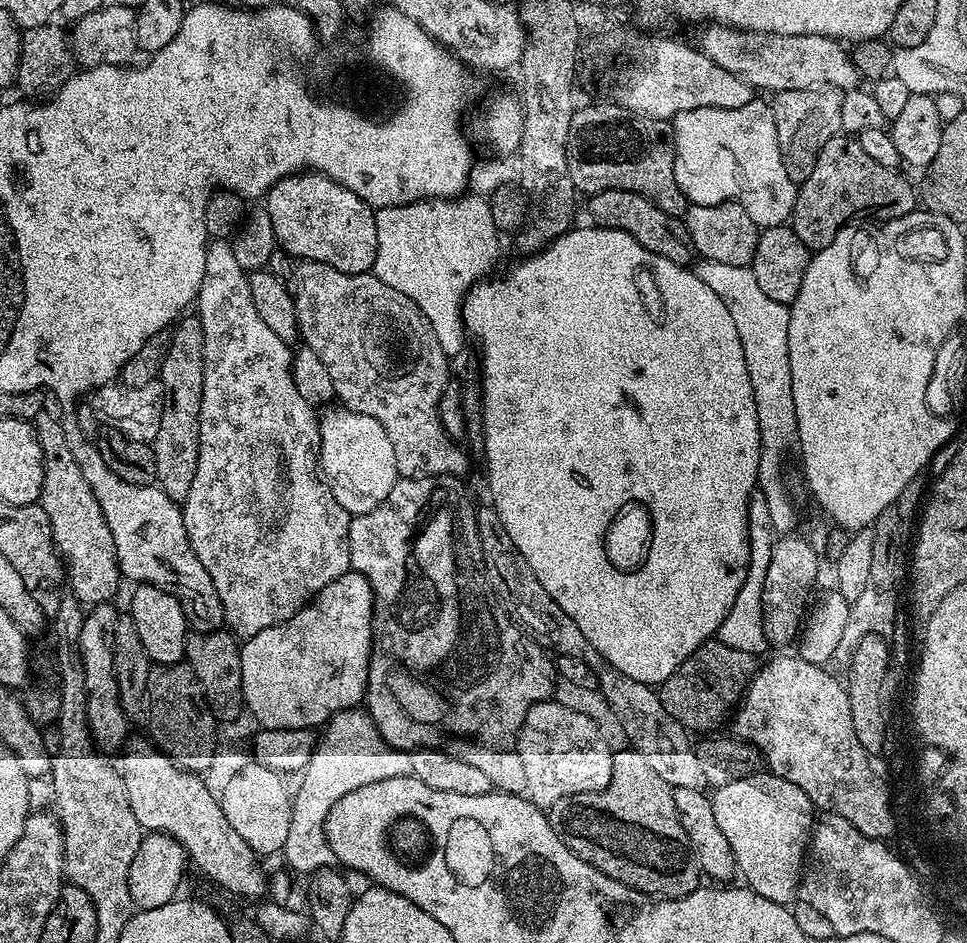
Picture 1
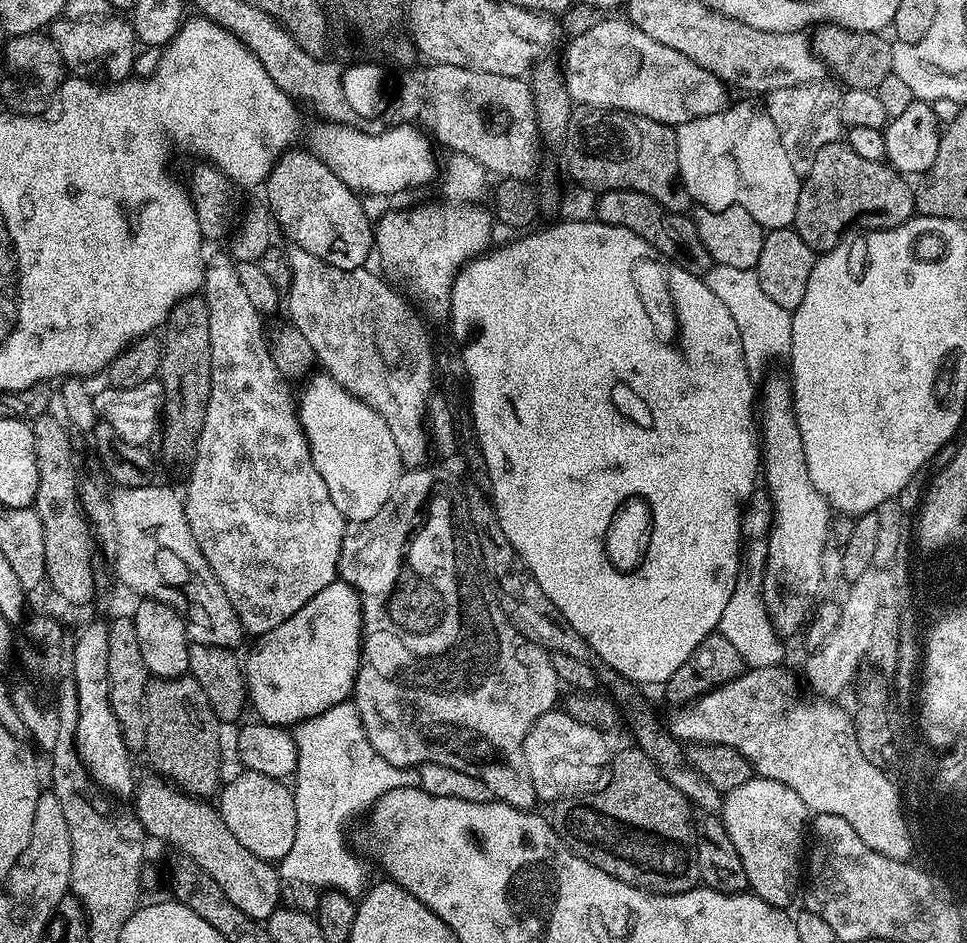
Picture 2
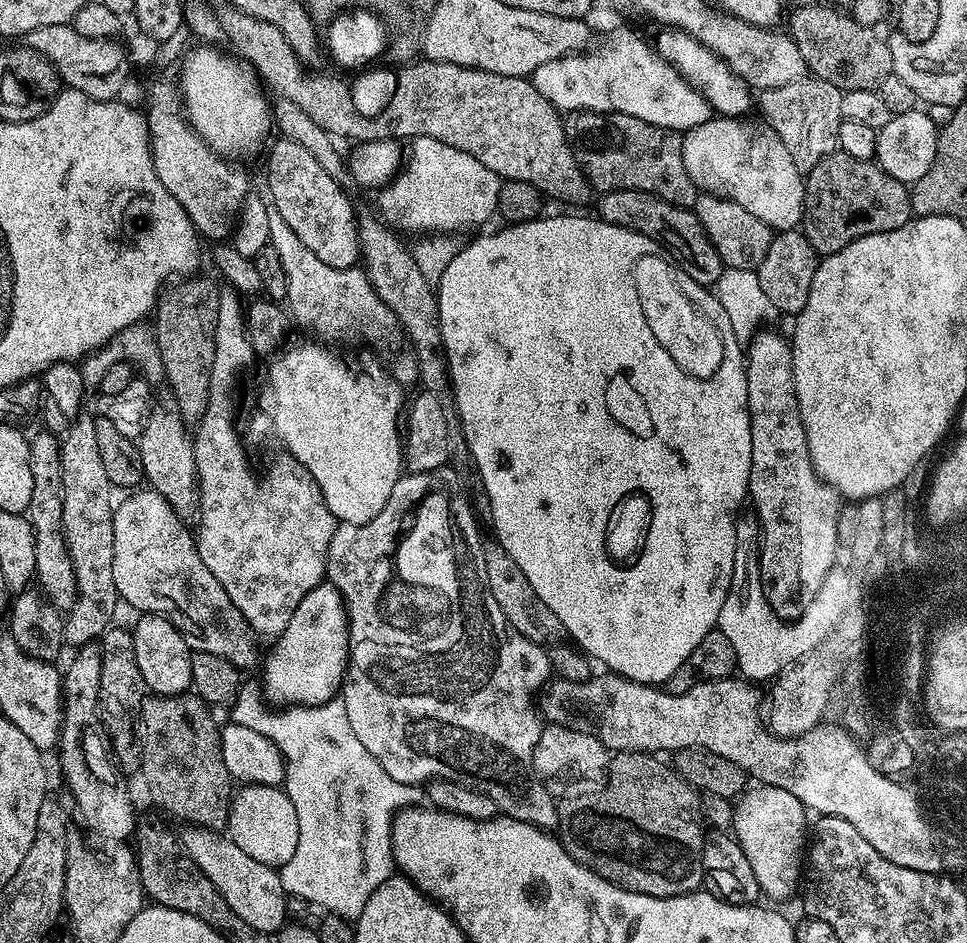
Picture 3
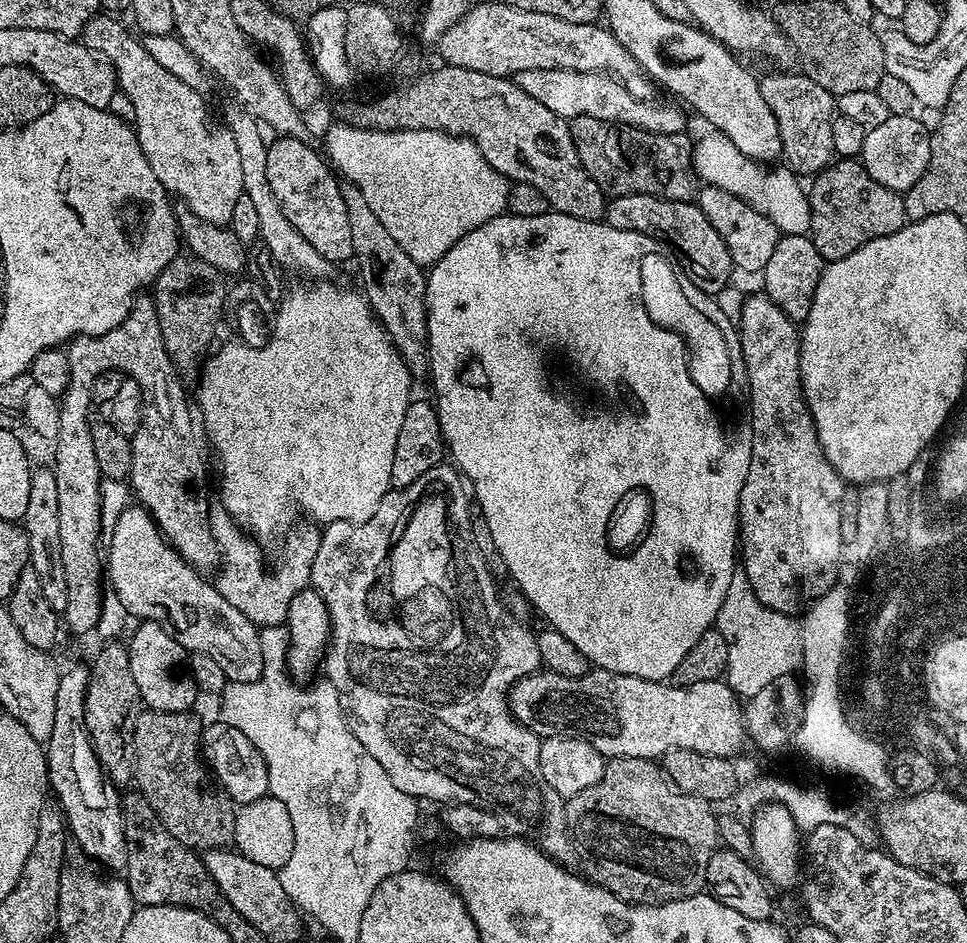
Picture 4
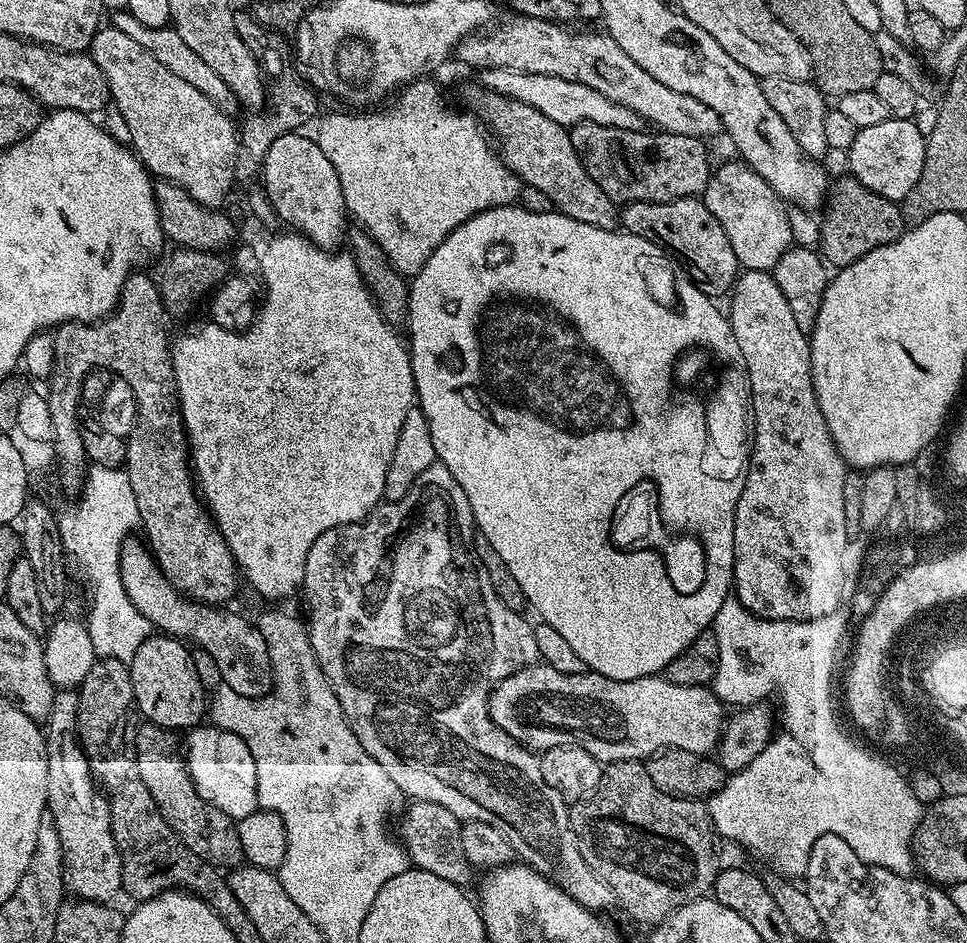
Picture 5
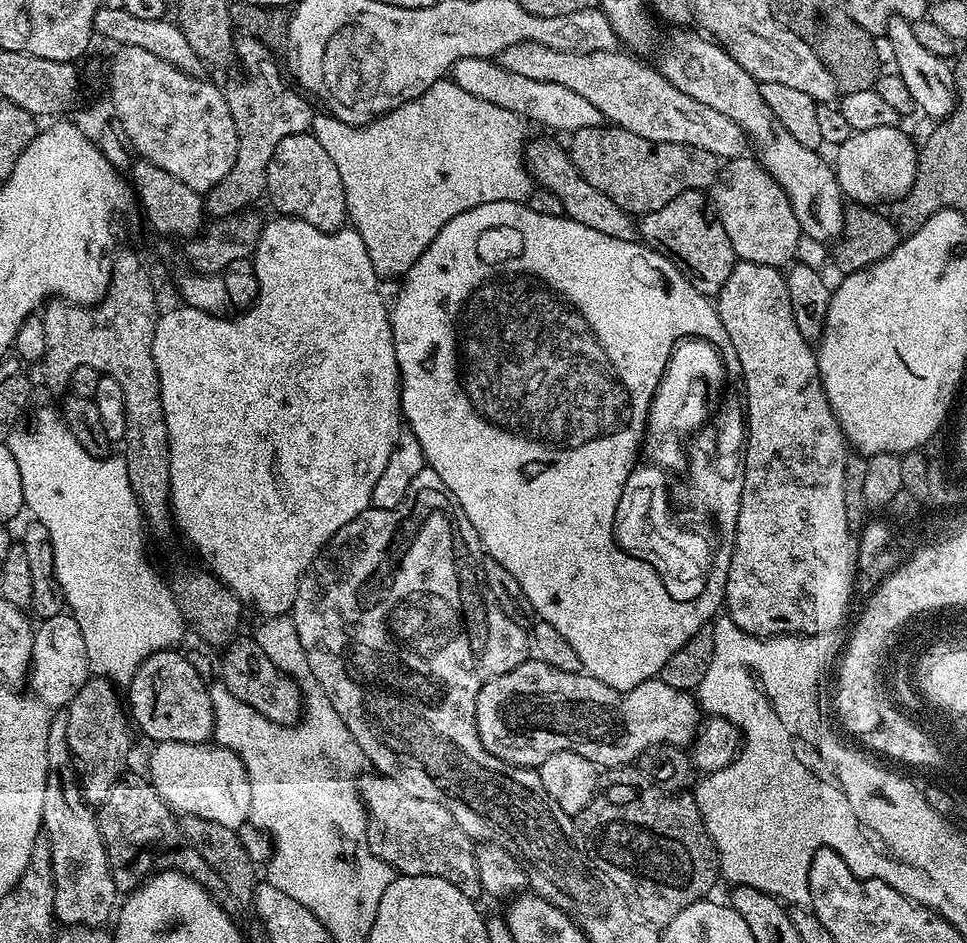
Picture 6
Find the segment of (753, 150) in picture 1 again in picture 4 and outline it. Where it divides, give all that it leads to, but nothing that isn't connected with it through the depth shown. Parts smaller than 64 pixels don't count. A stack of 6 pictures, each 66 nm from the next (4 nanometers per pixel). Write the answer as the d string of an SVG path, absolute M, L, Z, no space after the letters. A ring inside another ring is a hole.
M712 130L709 133L700 141L697 139L692 150L692 169L696 171L697 177L705 185L721 188L742 198L754 210L770 218L770 222L774 222L781 233L789 236L809 235L812 211L808 205L805 185L800 185L803 184L801 177L787 166L772 168L776 166L750 159L723 132Z

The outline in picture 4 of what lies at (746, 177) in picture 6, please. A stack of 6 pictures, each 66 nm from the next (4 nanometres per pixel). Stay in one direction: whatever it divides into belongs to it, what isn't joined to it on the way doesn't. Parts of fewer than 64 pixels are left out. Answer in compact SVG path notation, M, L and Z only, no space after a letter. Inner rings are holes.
M704 186L699 189L698 203L702 214L710 220L710 226L718 230L726 250L730 250L730 258L737 269L744 272L763 273L766 262L770 262L770 254L774 254L774 246L780 241L781 233L758 210L754 210L742 198L730 194L721 188Z

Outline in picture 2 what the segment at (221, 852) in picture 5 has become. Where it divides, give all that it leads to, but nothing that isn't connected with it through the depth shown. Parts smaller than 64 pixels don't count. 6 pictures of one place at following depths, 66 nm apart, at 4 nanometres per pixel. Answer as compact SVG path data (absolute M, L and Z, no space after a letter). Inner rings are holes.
M190 674L177 676L175 680L149 679L146 686L146 742L143 751L148 752L148 760L155 771L165 780L176 785L181 792L197 798L212 798L221 787L220 780L220 728L222 721L216 717L206 698L206 690Z

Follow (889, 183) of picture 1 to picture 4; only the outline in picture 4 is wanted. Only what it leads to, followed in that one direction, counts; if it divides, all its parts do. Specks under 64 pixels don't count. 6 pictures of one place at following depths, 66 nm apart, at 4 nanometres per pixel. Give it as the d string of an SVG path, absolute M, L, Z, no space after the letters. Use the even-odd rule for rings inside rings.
M856 158L837 159L821 172L817 172L815 176L811 177L807 194L808 205L812 211L810 214L810 235L821 260L825 262L846 258L846 254L854 254L854 250L858 250L858 246L862 246L874 238L894 234L906 223L903 195L882 186L882 182L874 182L874 178L870 178L863 163Z

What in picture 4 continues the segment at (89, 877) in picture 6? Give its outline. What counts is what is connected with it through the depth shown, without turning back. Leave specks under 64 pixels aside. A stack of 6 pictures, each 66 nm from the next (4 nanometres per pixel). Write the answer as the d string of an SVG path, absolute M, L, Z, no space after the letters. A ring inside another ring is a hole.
M76 664L60 673L55 699L54 728L46 743L48 758L48 782L56 791L55 803L64 814L67 831L76 844L92 860L105 864L105 869L123 869L126 858L124 823L122 822L121 793L117 785L104 775L98 758L92 749L88 732L84 728L86 714L86 686L88 668Z

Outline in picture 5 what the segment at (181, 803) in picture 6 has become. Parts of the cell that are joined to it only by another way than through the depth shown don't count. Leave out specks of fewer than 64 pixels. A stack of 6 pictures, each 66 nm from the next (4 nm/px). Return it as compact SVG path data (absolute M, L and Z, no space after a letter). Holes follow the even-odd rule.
M215 724L199 725L189 731L184 752L185 764L199 796L239 822L259 809L257 778L253 755L244 739Z

